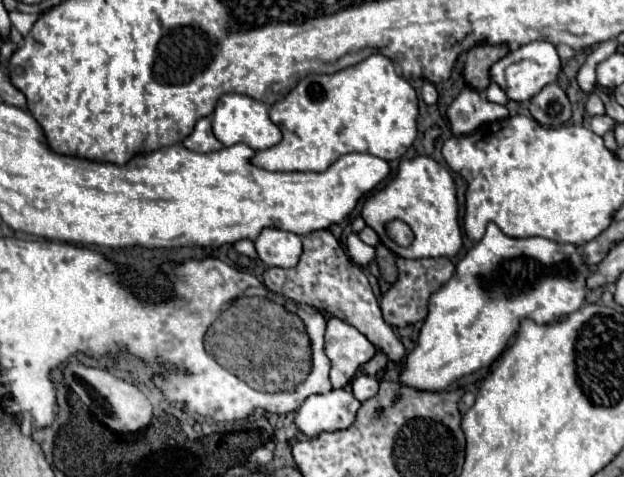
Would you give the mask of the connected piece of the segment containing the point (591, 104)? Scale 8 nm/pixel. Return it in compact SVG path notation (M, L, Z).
M591 93L591 95L587 97L585 111L587 111L589 115L601 115L601 113L605 113L605 109L603 109L603 103L601 103L601 99L599 99L595 93Z

